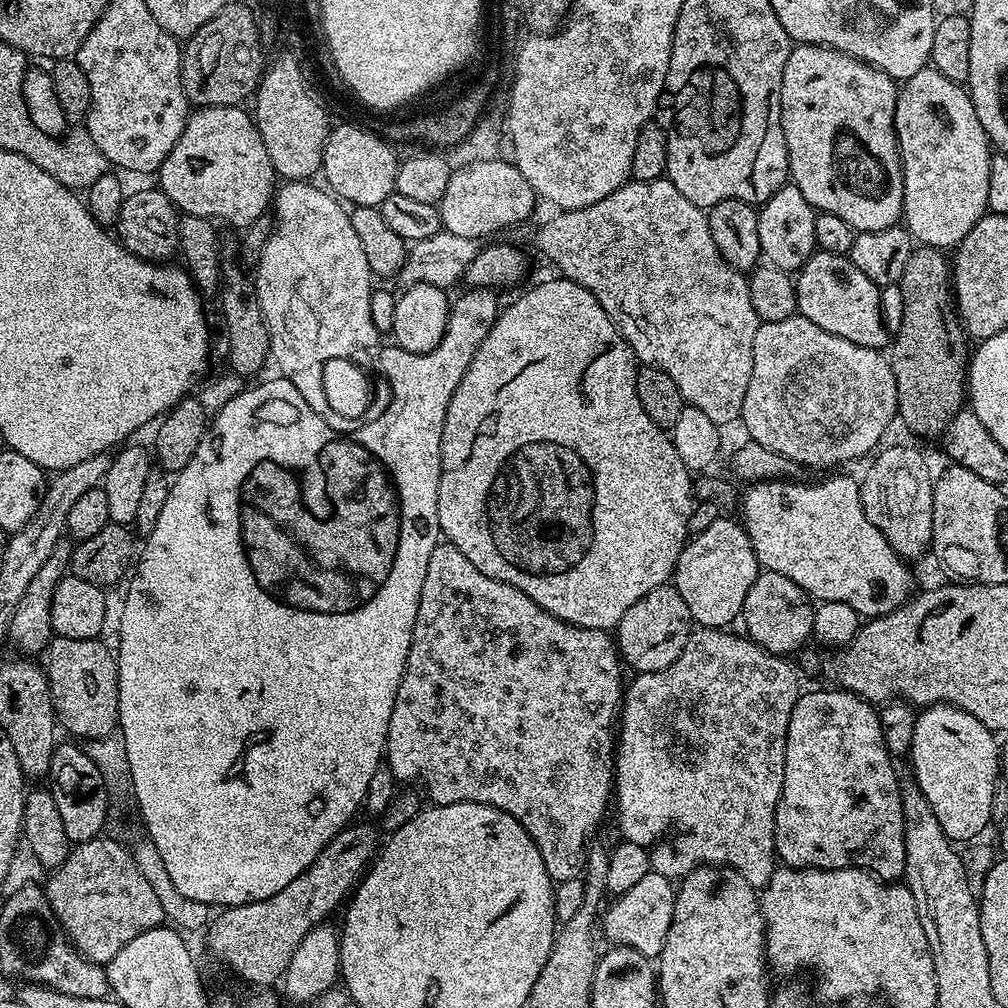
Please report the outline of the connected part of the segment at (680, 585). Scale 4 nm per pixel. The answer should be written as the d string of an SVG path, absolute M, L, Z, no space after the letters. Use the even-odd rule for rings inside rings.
M719 518L684 545L676 563L674 586L699 627L727 629L743 613L746 594L761 571L743 523Z

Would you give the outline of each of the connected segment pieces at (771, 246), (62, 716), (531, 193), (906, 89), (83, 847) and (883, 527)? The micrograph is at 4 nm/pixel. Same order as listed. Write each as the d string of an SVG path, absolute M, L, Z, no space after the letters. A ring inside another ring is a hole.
M789 182L778 189L765 204L759 205L760 217L758 218L758 242L760 243L761 257L769 265L780 268L789 274L799 273L804 265L817 251L814 238L814 222L818 215L815 208L802 198L802 190Z
M55 635L46 649L48 676L57 723L77 739L104 738L119 725L117 659L101 639L72 639Z
M503 158L474 162L457 167L438 201L443 231L462 234L462 238L479 241L480 236L500 232L511 224L520 224L538 205L536 192L526 178Z
M934 67L918 70L914 78L899 85L894 126L900 147L900 165L904 171L903 227L907 228L917 245L941 250L955 249L988 212L986 193L990 186L990 162L994 155L993 145L982 122L978 122L978 114L967 87L950 82L946 74Z
M97 838L75 845L66 862L51 869L49 876L52 877L46 883L48 901L56 915L57 925L85 958L101 966L108 965L114 954L118 954L118 950L130 942L130 938L138 938L138 934L146 930L159 928L166 920L153 887L138 870L131 851L127 847L123 848L116 840L104 839Z
M904 444L883 448L875 453L876 461L869 466L864 480L859 481L862 510L866 510L866 518L878 526L899 556L920 556L929 551L932 543L933 473L928 473L928 464L918 449L907 448Z

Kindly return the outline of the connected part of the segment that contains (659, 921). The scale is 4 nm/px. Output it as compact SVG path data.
M650 871L630 890L617 895L612 901L612 905L607 905L608 913L605 911L602 916L604 932L612 939L611 943L633 948L649 958L659 957L662 946L666 946L666 934L670 934L670 922L674 918L676 888L673 881Z

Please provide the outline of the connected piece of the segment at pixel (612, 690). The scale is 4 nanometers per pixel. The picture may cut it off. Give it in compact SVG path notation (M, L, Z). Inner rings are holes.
M441 542L436 545L434 554L430 554L430 563L426 566L426 582L422 582L422 594L418 602L418 614L414 618L414 630L412 631L412 641L410 642L410 650L406 658L406 666L402 674L402 682L398 686L398 694L394 698L394 710L390 714L390 726L388 727L388 743L386 745L386 763L392 771L392 779L404 786L412 786L415 780L421 780L424 783L423 795L429 796L432 804L489 804L495 808L501 808L503 812L509 814L518 821L526 830L526 834L530 834L530 838L534 842L534 846L538 846L538 854L542 854L542 862L546 862L546 874L550 874L550 878L556 884L567 882L571 879L581 878L584 871L584 863L587 860L587 854L593 847L592 839L596 836L596 831L600 828L600 819L604 816L604 811L609 811L610 797L614 792L614 725L618 720L618 713L622 708L622 684L620 688L620 668L622 669L622 661L618 655L618 649L614 643L613 637L602 628L579 628L573 624L567 624L564 620L559 620L554 614L543 612L538 606L538 602L534 602L526 594L522 594L520 588L510 586L501 580L490 578L486 574L482 574L482 570L478 570L478 566L474 566L474 562L470 562L470 558L466 558L466 554L462 554L462 550L455 548L453 544Z

